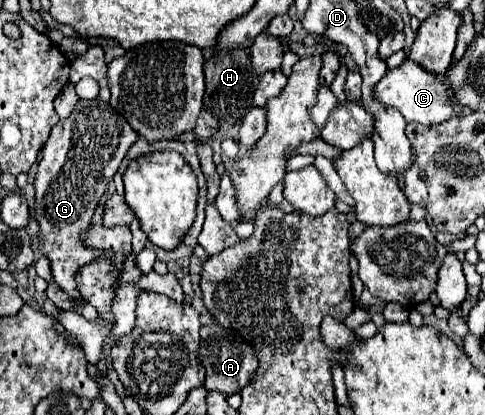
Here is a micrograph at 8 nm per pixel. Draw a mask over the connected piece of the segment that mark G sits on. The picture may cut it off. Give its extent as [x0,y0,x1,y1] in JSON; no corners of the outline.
[35,99,137,301]

